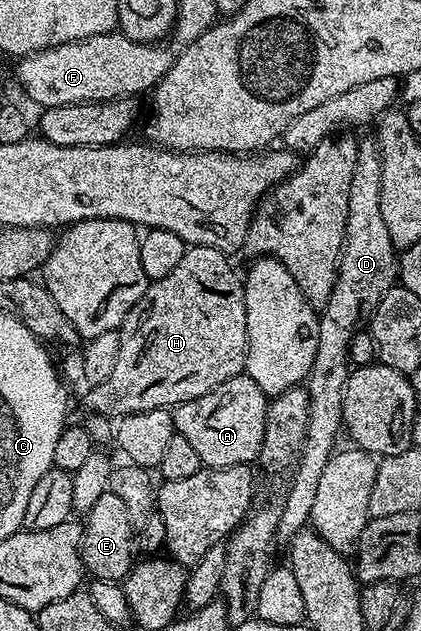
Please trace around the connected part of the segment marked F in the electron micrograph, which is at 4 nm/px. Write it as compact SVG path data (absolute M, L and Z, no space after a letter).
M109 31L103 35L96 37L88 37L87 39L77 39L75 43L61 43L55 47L49 47L43 51L37 51L31 55L21 56L17 60L18 63L18 83L22 86L22 91L34 103L39 103L39 108L45 109L47 107L69 107L71 103L102 103L106 99L121 99L123 97L136 97L140 95L140 91L149 92L159 81L164 77L164 73L168 73L170 66L174 64L174 56L176 54L175 48L162 47L161 42L157 43L137 43L132 41L127 35Z

